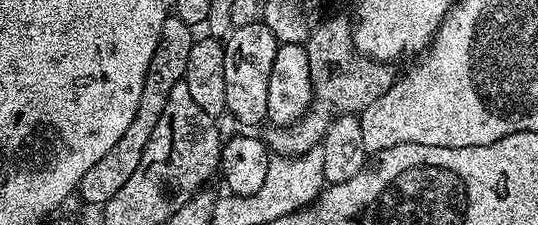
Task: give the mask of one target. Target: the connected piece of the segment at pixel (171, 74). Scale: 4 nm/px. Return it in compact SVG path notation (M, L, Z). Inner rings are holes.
M172 16L165 20L165 24L161 24L161 36L157 40L157 48L153 48L153 60L149 60L149 68L145 72L145 84L141 87L141 104L137 104L137 113L129 123L129 128L125 128L121 140L117 140L117 144L113 144L113 148L109 148L109 152L105 152L105 156L101 156L101 160L97 160L97 164L93 164L93 168L89 168L89 172L85 172L79 181L78 197L83 197L89 205L96 208L106 206L128 182L129 176L137 172L137 164L141 164L141 156L145 156L145 144L149 144L149 136L153 136L153 128L157 128L157 120L161 120L161 112L165 112L165 103L169 101L169 92L173 92L173 84L183 81L185 68L189 64L189 48L193 48L195 39L192 27L187 26L185 20Z

